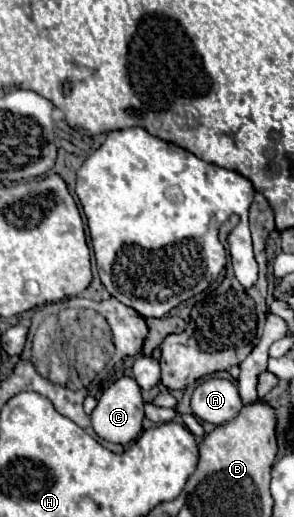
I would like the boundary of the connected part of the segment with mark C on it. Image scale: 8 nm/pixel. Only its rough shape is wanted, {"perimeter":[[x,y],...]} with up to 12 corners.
{"perimeter":[[120,377],[90,419],[100,439],[120,445],[142,431],[138,383]]}

